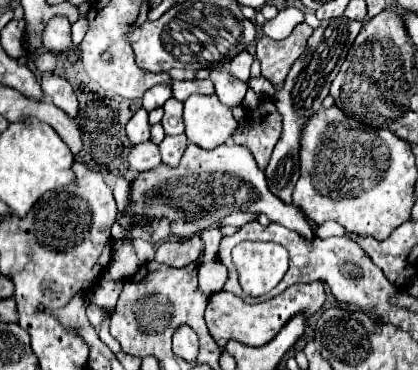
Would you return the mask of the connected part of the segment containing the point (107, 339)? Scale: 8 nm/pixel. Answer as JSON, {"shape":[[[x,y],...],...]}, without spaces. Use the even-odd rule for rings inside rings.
{"shape":[[[104,321],[104,323],[100,325],[100,331],[98,331],[98,333],[100,333],[100,339],[102,339],[102,341],[104,341],[104,343],[114,351],[114,353],[122,353],[120,343],[118,343],[110,333],[108,333],[108,321]]]}

